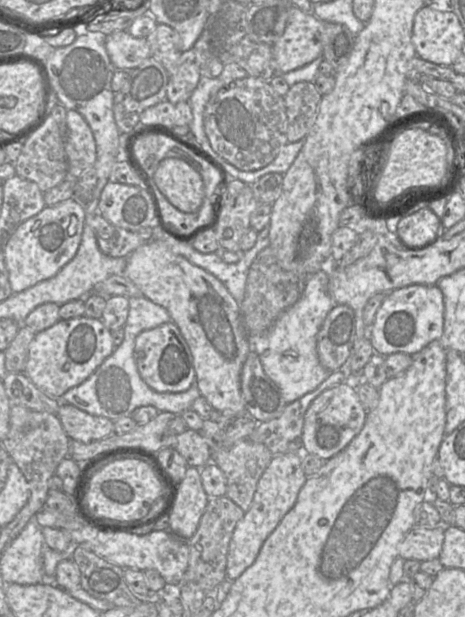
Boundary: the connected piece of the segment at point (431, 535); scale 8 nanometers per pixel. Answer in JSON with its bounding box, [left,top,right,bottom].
[399,526,445,562]

